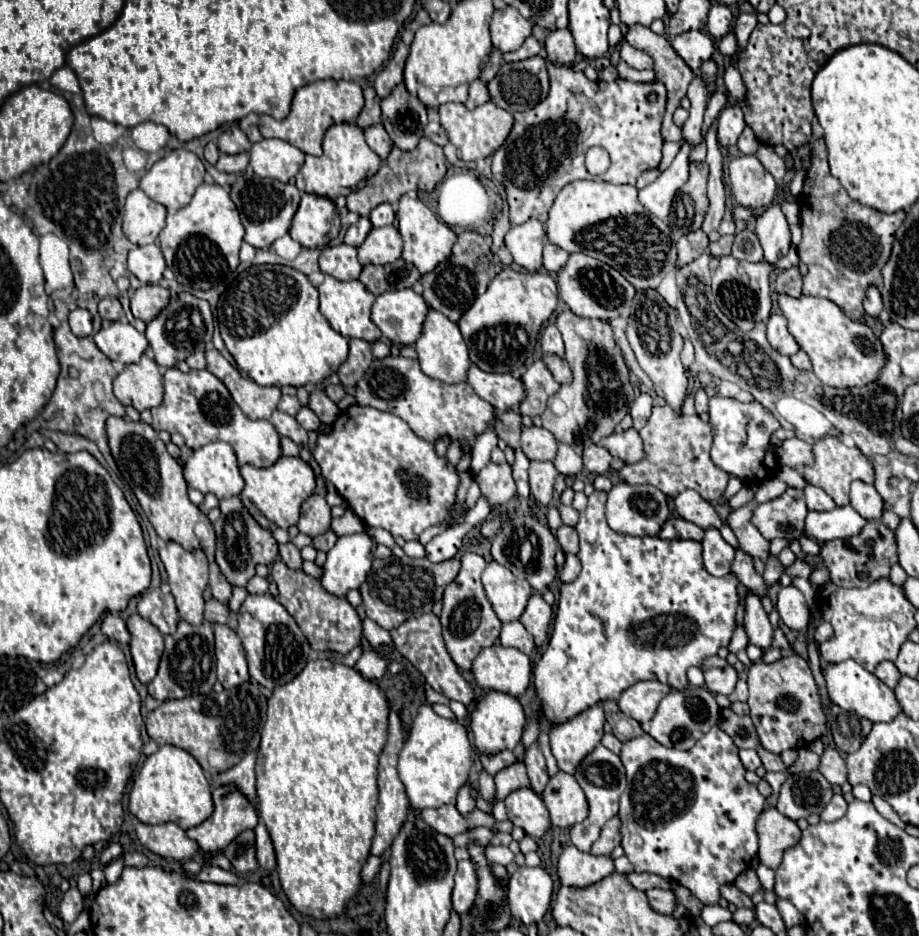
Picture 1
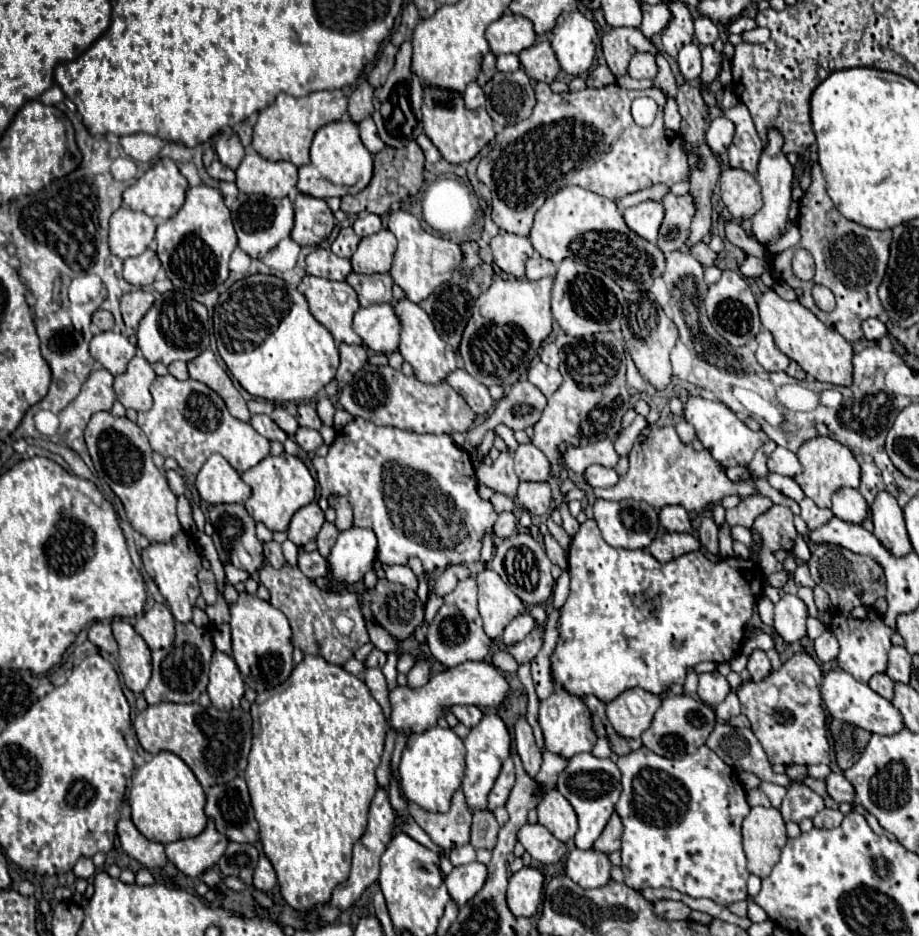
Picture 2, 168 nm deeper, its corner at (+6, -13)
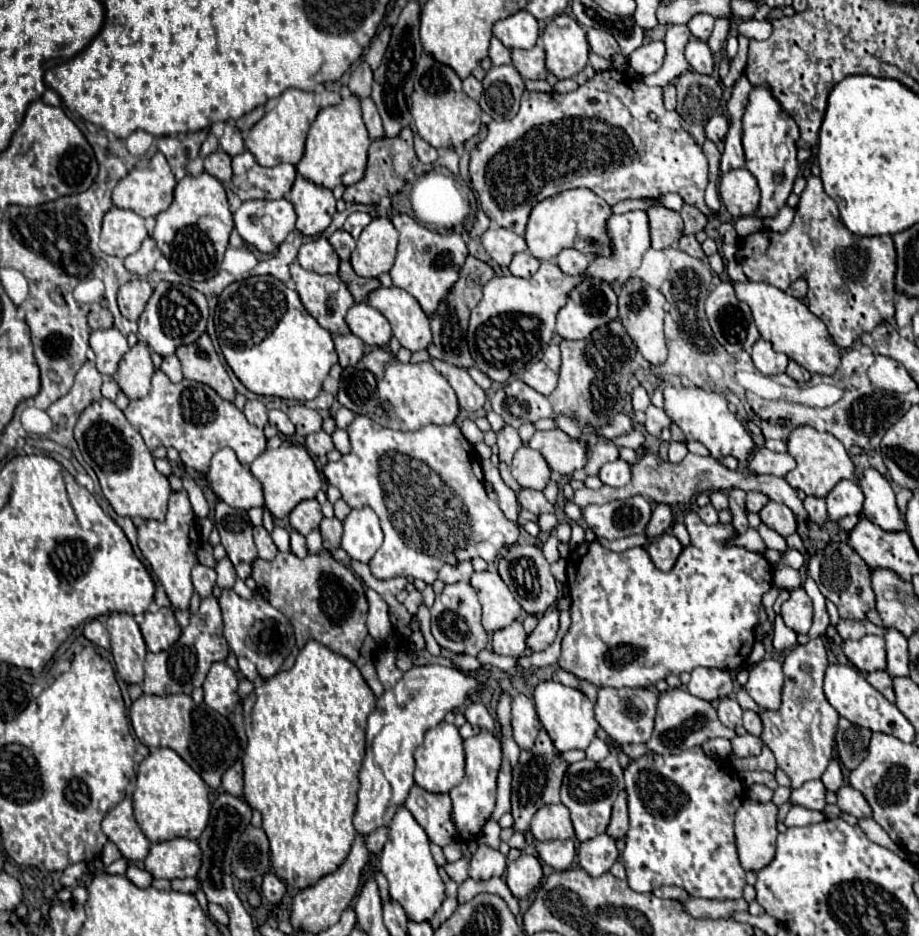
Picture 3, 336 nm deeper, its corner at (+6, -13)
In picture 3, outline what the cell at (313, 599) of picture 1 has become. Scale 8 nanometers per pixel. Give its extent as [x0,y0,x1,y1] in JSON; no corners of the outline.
[252,549,368,661]

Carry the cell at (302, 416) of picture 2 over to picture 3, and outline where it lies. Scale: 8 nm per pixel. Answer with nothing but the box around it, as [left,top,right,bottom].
[288,405,322,437]

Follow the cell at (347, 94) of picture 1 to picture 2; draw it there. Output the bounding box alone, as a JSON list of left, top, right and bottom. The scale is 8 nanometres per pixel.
[252,91,348,165]

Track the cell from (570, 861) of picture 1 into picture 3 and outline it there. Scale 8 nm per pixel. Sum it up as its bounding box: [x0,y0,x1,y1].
[578,833,618,877]

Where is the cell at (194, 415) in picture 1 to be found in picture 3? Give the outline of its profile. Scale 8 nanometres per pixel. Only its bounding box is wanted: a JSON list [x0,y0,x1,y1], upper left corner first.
[124,371,266,473]

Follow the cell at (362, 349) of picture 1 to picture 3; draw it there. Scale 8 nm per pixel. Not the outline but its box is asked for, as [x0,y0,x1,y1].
[334,333,364,367]

